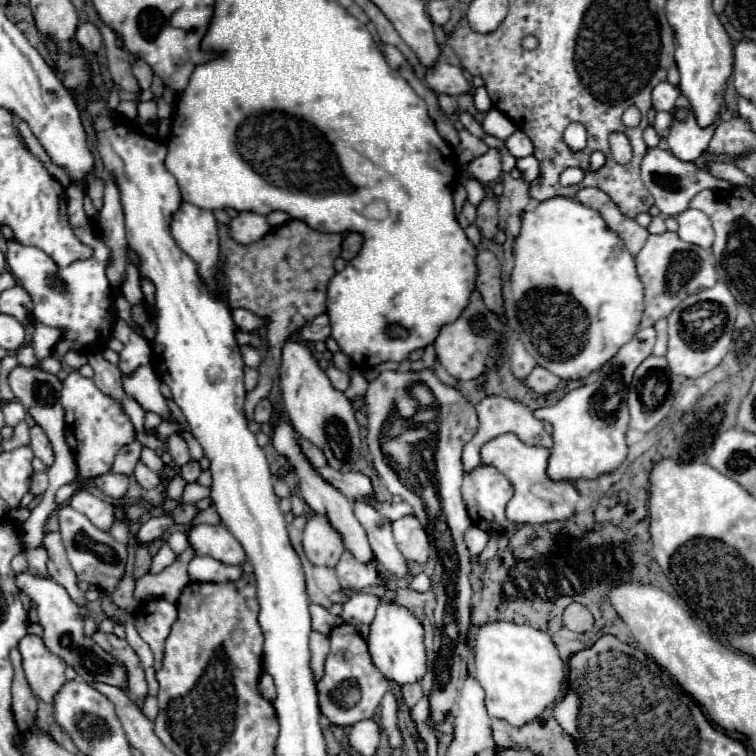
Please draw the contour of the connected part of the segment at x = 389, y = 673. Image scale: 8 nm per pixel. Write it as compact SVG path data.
M381 602L373 622L369 624L369 638L367 638L371 662L375 668L391 682L413 684L421 682L427 672L427 652L423 644L423 626L421 622L397 602Z

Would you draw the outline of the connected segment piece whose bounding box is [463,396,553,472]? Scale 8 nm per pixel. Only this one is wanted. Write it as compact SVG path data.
M487 396L483 398L477 406L477 414L479 414L479 432L477 436L465 444L463 448L463 470L465 472L471 472L473 468L479 466L479 448L489 442L491 438L499 436L499 434L505 434L505 432L513 432L515 436L519 436L521 442L529 444L529 446L545 446L545 448L551 448L553 446L553 440L551 436L545 432L543 428L543 422L537 420L533 416L533 412L529 412L529 408L521 402L515 402L511 398L505 398L505 396Z

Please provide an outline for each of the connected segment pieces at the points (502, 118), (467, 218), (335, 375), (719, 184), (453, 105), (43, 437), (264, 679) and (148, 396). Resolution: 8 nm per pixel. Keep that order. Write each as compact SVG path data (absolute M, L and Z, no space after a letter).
M491 108L487 112L485 120L483 120L483 132L489 134L489 136L495 136L499 140L507 140L515 130L517 128L513 126L513 122L505 114L495 110L495 108Z
M465 202L463 212L459 214L459 224L461 224L463 228L467 228L467 226L471 226L473 222L475 222L475 206L473 206L471 202Z
M331 366L331 368L327 368L327 374L329 374L329 378L331 378L331 382L333 382L333 386L335 386L337 390L345 392L345 390L349 388L351 378L349 378L349 374L347 374L347 372L343 372L343 370L339 370L339 368Z
M649 148L647 150L647 156L641 162L641 180L643 180L645 188L651 192L651 196L655 198L655 206L663 214L669 214L669 216L681 214L689 206L689 200L697 192L701 192L703 188L717 188L717 190L729 190L729 188L733 188L731 182L717 180L709 172L699 170L693 162L683 162L677 156L673 156L671 152L661 150L661 148Z
M441 94L439 96L439 106L441 106L441 110L447 116L451 116L451 114L457 112L457 98L455 96L447 96L447 94Z
M41 426L31 428L31 450L45 466L53 464L53 448L47 434L41 430Z
M263 666L263 672L261 672L261 678L259 678L259 684L257 684L257 690L259 690L259 694L267 700L267 702L273 702L275 700L275 684L273 684L273 678L271 678L271 674L265 670L265 666Z
M139 366L129 376L123 376L123 388L129 398L139 402L145 412L155 412L163 420L173 420L167 400L163 398L159 386L161 380L153 366Z

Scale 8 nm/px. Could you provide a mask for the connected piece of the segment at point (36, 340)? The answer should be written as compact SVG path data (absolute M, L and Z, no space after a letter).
M41 326L41 332L35 330L35 334L33 334L33 348L35 348L37 358L47 358L61 336L63 336L61 328Z

